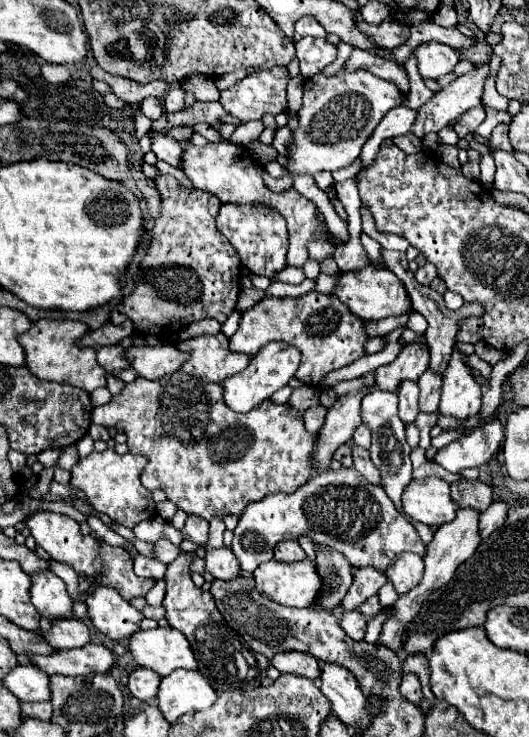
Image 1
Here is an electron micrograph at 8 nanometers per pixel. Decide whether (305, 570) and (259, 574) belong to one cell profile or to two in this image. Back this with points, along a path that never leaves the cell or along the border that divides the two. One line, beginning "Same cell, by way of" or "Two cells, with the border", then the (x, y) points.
Same cell, by way of (282, 567)

